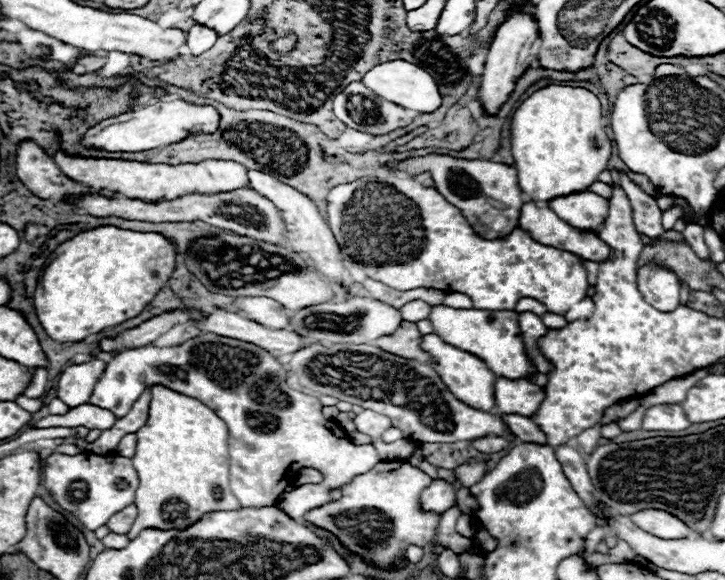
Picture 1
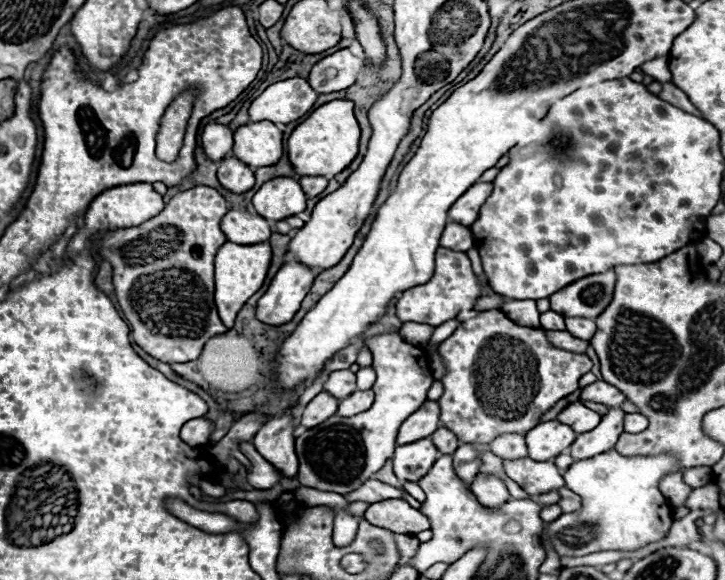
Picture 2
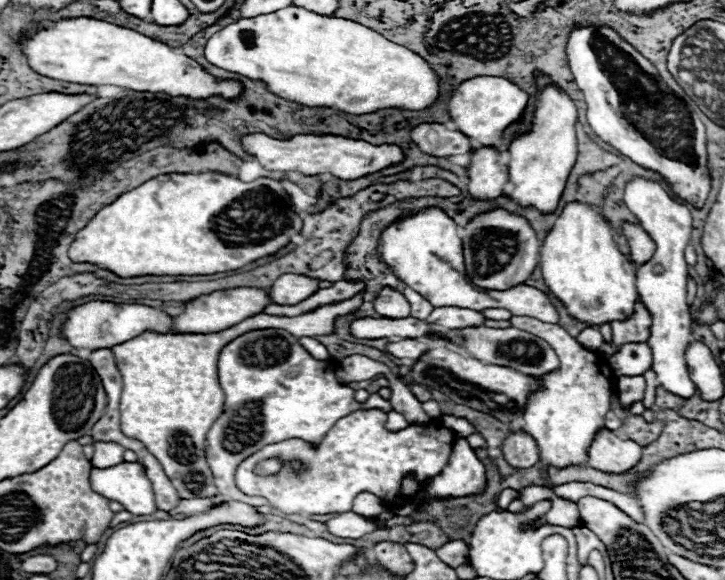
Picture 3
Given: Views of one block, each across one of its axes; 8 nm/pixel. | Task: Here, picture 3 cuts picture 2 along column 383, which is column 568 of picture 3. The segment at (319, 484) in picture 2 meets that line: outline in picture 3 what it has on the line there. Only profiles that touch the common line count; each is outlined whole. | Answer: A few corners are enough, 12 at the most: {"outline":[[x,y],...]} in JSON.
{"outline":[[512,316],[560,360],[528,398],[542,466],[588,464],[612,370],[558,324]]}

